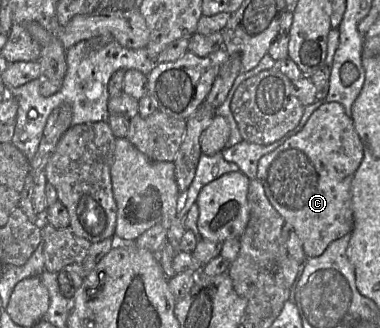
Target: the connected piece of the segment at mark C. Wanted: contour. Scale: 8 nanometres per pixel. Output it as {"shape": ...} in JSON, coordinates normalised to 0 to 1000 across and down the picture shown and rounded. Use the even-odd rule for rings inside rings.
{"shape":[[[853,311],[792,399],[684,482],[674,546],[689,561],[700,601],[747,665],[750,680],[774,695],[795,738],[805,787],[845,777],[876,735],[926,707],[932,655],[924,570],[955,479],[955,439],[934,396],[926,357],[911,348],[895,314]]]}

